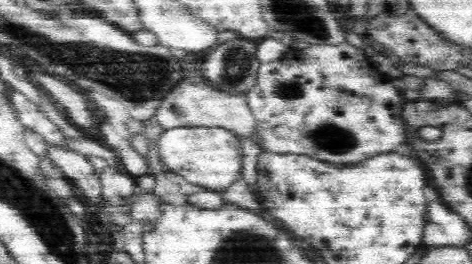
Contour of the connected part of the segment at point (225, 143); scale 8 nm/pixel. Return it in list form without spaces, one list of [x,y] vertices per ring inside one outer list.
[[[187,127],[165,129],[159,136],[157,145],[160,157],[164,160],[166,170],[172,175],[183,176],[187,182],[204,186],[208,190],[227,190],[237,180],[241,179],[241,140],[235,133],[221,127]]]

